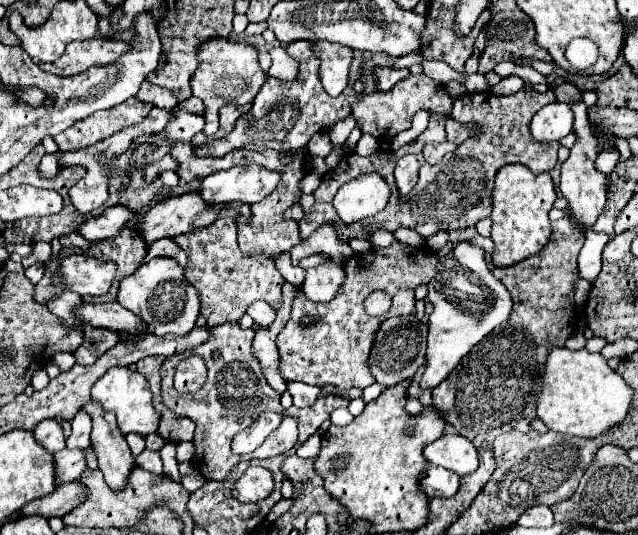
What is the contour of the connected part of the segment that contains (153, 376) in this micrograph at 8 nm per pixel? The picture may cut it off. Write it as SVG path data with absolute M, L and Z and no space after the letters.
M146 357L142 361L138 361L138 373L142 373L148 383L150 383L150 389L154 393L154 397L160 395L160 365L164 363L166 357Z

